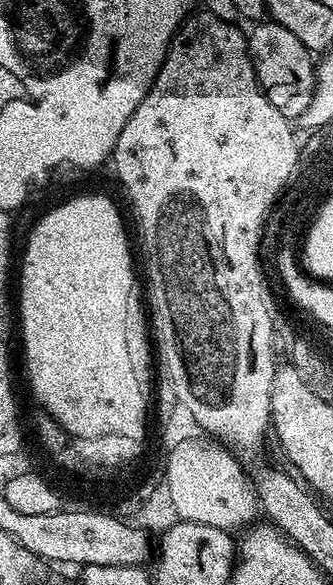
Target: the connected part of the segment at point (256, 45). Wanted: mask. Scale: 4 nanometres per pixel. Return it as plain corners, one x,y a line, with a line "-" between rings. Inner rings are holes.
273,21
259,22
254,32
249,32
250,60
263,93
280,109
280,113
291,121
305,116
306,106
314,96
315,60
312,52
301,43
296,34
290,33
282,24

